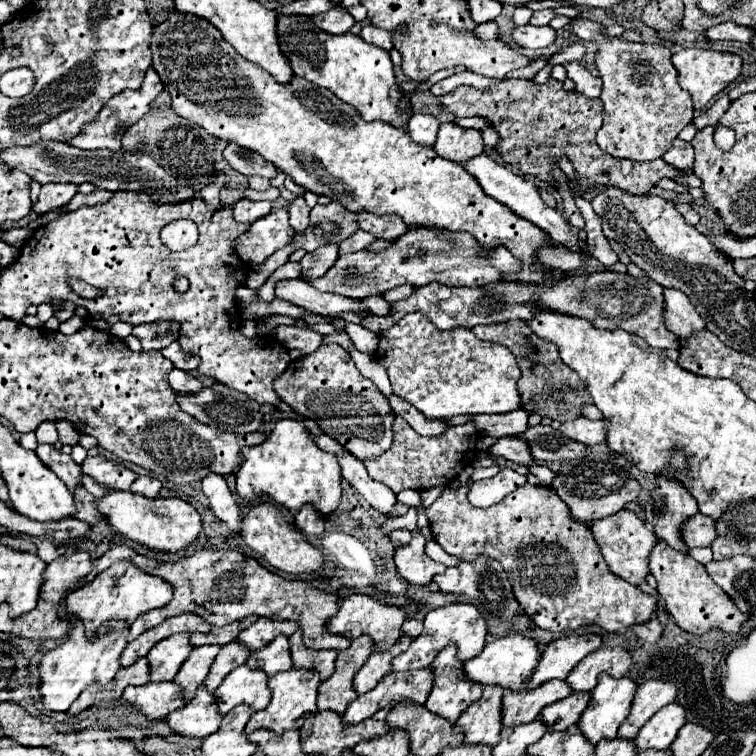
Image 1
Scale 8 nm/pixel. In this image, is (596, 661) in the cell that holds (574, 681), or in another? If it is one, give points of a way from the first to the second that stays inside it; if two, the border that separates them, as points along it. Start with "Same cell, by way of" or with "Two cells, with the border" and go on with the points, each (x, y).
Same cell, by way of (588, 664)

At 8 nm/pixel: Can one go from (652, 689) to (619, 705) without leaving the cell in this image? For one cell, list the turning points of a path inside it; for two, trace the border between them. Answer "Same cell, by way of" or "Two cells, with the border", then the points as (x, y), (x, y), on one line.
Two cells, with the border (618, 737), (621, 724), (630, 714), (638, 685)

